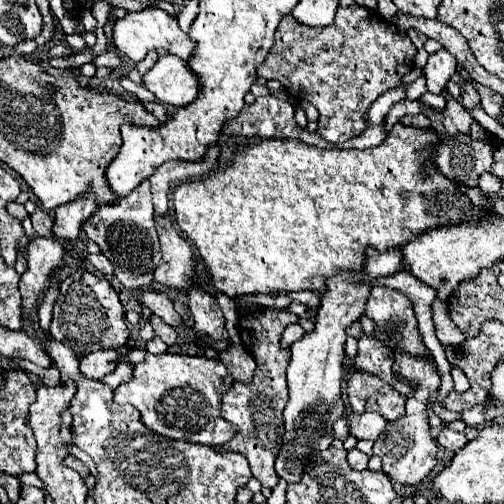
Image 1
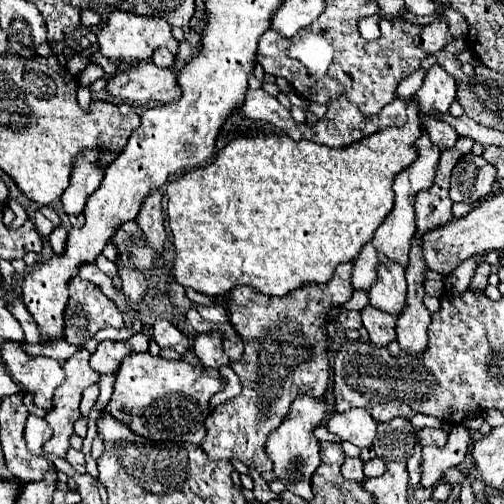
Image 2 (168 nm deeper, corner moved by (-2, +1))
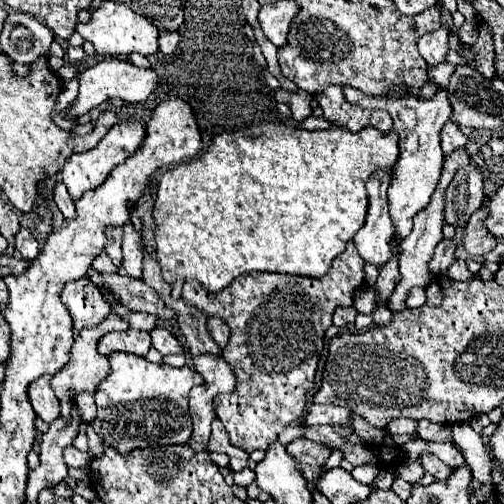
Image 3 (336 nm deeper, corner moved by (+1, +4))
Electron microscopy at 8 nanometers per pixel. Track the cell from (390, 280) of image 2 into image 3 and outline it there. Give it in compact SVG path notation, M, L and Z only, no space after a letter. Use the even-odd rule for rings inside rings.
M377 171L371 177L371 181L367 181L365 187L369 193L369 211L365 225L353 237L359 255L365 259L365 263L371 263L375 267L383 267L387 259L391 259L393 255L391 251L393 225L387 207L389 183L391 183L391 171Z

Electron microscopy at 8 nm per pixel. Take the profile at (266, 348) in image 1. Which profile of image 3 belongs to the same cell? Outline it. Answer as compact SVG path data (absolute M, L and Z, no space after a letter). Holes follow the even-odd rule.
M349 243L347 251L341 253L337 259L333 259L331 269L321 279L279 275L279 273L251 273L251 275L237 277L229 287L211 295L197 281L185 281L183 295L181 295L185 303L197 307L207 317L215 315L219 319L225 319L231 329L231 339L221 353L231 363L239 383L233 393L217 395L213 399L215 413L225 425L231 445L241 447L247 453L255 449L265 449L267 443L275 441L275 435L279 431L283 431L291 423L297 423L303 417L307 405L307 393L311 397L315 391L315 373L323 351L325 329L331 325L335 307L353 305L355 291L361 289L365 283L363 265L365 261L357 253L355 245Z

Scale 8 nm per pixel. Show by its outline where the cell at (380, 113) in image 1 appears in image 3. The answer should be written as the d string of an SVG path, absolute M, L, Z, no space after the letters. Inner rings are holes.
M439 63L439 65L435 65L435 67L429 67L429 69L427 69L427 75L429 75L429 79L435 81L437 85L447 87L447 85L449 85L449 77L451 77L453 71L455 71L455 65Z

